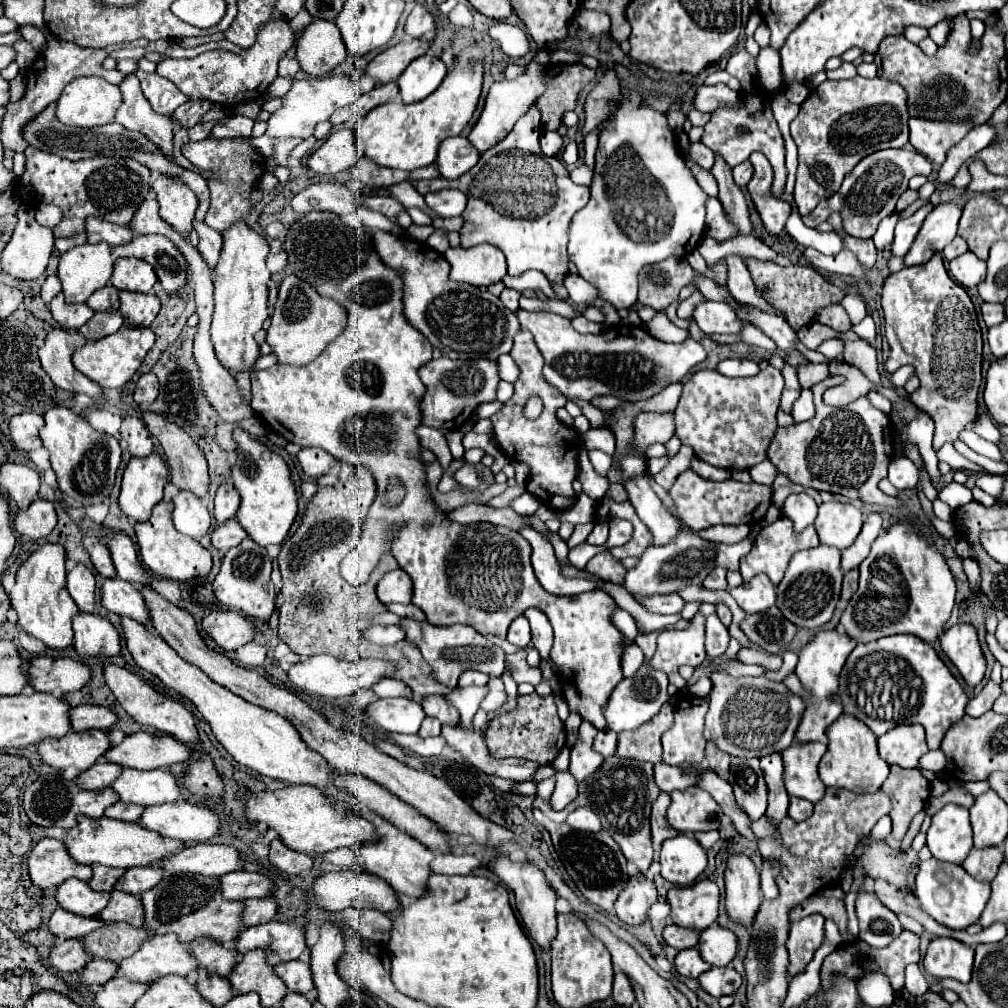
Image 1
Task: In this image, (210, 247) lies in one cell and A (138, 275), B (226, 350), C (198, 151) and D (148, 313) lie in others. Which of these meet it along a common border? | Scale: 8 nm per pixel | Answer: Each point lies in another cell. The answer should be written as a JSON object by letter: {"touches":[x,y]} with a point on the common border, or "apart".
{"A":"apart","B":{"touches":[221,251]},"C":{"touches":[212,228]},"D":"apart"}

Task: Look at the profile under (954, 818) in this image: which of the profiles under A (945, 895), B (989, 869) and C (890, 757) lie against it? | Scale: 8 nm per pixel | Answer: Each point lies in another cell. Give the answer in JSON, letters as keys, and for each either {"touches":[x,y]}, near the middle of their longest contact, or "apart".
{"A":{"touches":[945,861]},"B":{"touches":[967,855]},"C":"apart"}

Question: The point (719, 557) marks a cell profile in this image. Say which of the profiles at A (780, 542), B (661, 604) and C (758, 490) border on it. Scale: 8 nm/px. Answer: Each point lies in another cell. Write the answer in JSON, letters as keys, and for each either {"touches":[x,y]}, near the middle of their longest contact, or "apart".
{"A":{"touches":[745,555]},"B":{"touches":[660,594]},"C":{"touches":[691,530]}}

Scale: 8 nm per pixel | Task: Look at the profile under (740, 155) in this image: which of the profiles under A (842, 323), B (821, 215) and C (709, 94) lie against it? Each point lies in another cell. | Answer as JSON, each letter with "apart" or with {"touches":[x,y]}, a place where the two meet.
{"A":"apart","B":"apart","C":{"touches":[728,105]}}

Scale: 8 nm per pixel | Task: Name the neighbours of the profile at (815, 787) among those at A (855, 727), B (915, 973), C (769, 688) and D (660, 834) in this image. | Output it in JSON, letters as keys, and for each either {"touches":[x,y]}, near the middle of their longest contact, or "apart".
{"A":{"touches":[818,768]},"B":"apart","C":{"touches":[787,747]},"D":"apart"}

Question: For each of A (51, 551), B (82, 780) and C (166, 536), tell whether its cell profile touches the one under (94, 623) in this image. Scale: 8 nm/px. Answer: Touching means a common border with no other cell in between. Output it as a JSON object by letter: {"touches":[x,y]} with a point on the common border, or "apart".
{"A":{"touches":[72,628]},"B":"apart","C":"apart"}

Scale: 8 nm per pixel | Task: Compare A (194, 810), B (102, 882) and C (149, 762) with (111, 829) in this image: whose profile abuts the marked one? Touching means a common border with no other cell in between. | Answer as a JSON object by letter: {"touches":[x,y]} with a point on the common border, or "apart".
{"A":{"touches":[159,833]},"B":{"touches":[108,866]},"C":"apart"}

